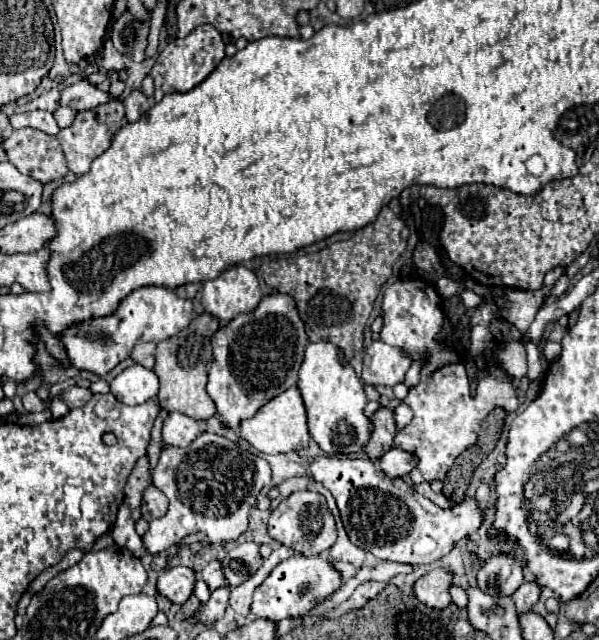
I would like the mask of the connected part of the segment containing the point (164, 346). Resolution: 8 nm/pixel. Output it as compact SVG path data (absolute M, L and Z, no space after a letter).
M198 314L190 322L188 328L178 332L172 338L166 338L158 344L156 352L156 366L154 372L160 378L160 392L158 404L166 412L182 412L194 420L208 420L216 414L216 406L206 392L206 376L208 376L208 360L212 356L210 338L218 330L218 320L210 314Z

